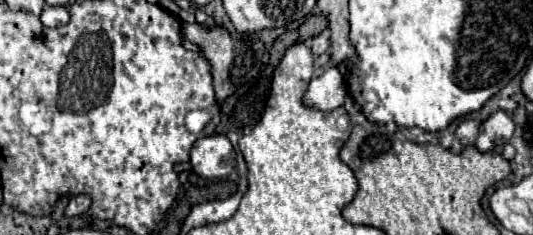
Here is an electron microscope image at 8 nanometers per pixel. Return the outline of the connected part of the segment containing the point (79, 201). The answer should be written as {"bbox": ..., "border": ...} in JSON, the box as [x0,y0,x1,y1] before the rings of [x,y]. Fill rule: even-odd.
{"bbox":[66,196,92,216],"border":[[[78,196],[76,200],[70,202],[70,206],[66,208],[66,216],[74,216],[74,214],[86,214],[88,208],[90,208],[92,200],[90,196]]]}

